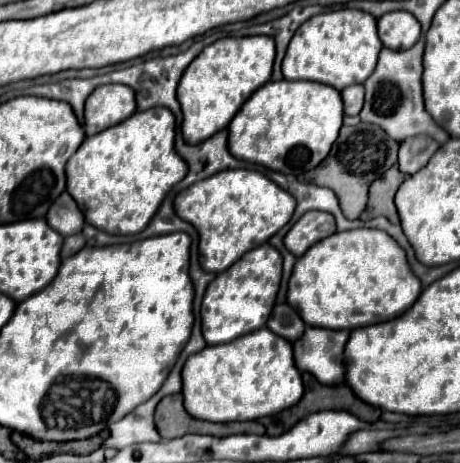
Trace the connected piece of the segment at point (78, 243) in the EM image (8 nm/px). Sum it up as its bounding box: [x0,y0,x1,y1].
[62,234,86,258]

